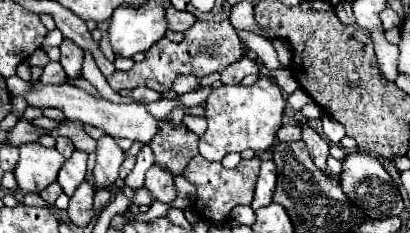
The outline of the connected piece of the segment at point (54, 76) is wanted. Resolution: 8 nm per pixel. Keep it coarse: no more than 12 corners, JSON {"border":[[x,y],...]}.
{"border":[[52,61],[44,67],[42,83],[62,83],[66,73],[60,63]]}

